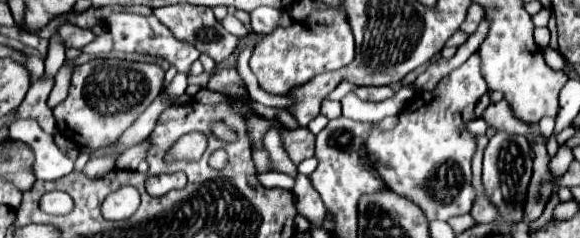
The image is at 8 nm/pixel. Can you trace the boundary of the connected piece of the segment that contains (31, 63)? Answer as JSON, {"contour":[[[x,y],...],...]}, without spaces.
{"contour":[[[26,55],[24,67],[28,69],[30,75],[36,75],[36,77],[40,77],[44,73],[44,61],[40,57],[36,57],[36,55]]]}

